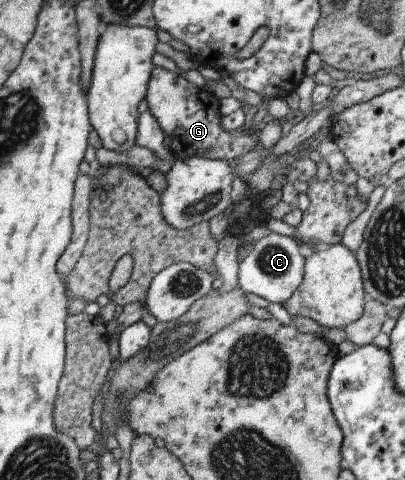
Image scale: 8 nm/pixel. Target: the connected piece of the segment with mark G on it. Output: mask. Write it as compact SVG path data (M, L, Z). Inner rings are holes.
M152 67L151 75L146 84L145 98L148 105L148 111L156 119L158 126L162 129L164 136L170 136L174 141L173 149L170 154L174 158L183 159L188 157L204 157L207 159L232 159L238 155L246 153L258 144L259 135L254 133L254 128L250 128L249 120L232 131L224 131L220 127L219 102L212 93L208 92L206 88L196 87L193 83L186 81L183 75L168 72L160 67Z

